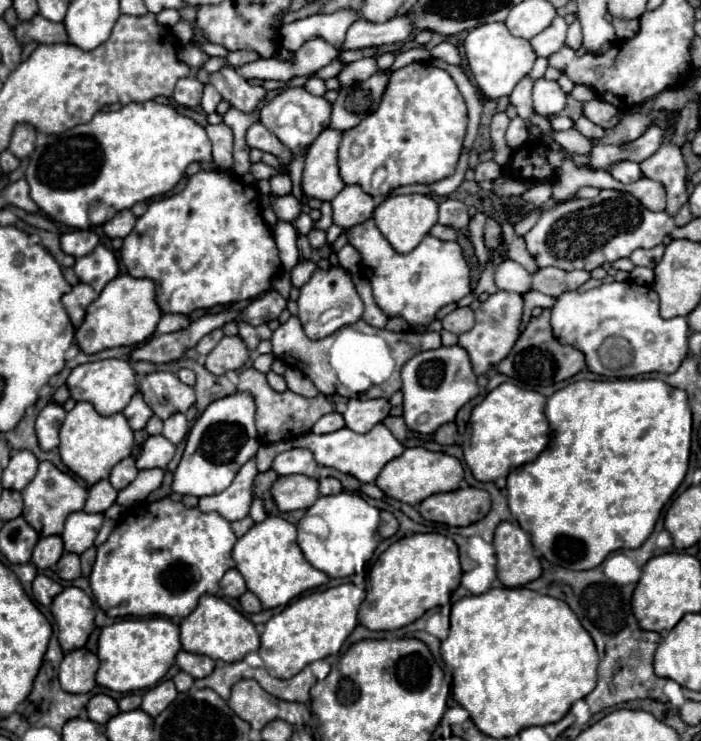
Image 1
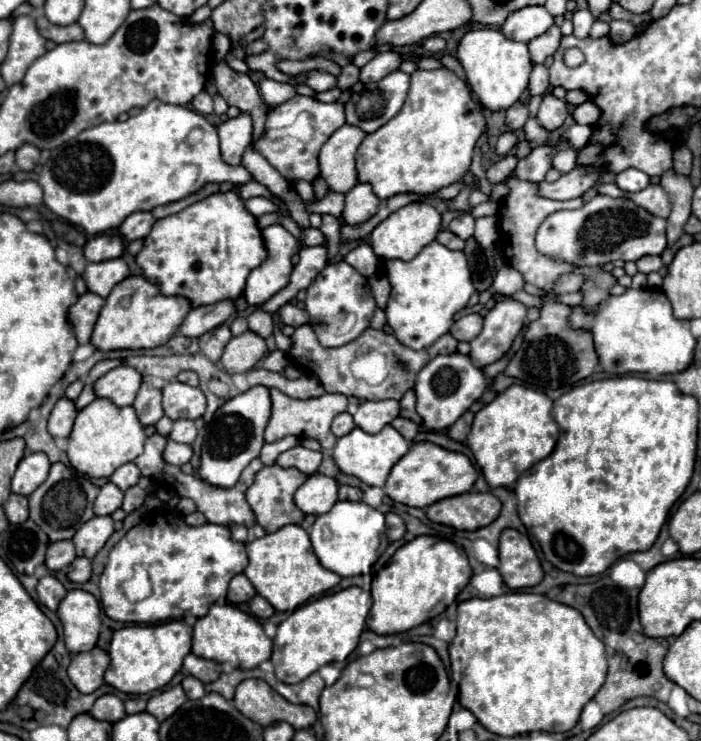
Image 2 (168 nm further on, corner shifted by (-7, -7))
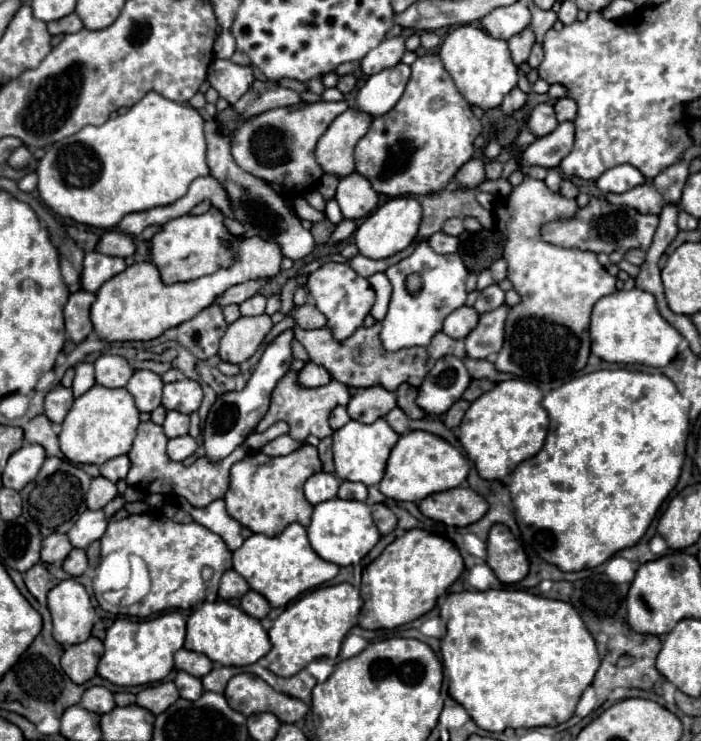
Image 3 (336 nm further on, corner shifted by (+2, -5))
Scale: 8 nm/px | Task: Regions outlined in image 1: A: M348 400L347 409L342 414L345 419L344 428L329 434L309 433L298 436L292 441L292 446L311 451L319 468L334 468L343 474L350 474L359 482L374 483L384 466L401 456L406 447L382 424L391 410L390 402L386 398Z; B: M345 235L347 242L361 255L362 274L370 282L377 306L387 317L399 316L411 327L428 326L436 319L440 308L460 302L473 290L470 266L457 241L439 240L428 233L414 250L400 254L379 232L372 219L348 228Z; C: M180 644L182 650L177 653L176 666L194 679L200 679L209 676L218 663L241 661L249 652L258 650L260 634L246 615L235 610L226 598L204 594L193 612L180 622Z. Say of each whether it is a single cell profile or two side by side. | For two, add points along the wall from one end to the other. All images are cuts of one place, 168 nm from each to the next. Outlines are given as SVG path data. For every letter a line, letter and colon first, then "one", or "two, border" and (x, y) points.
A: two, border (381, 423), (376, 423), (365, 432), (358, 432), (345, 427)
B: one
C: two, border (182, 649), (208, 655), (217, 663)

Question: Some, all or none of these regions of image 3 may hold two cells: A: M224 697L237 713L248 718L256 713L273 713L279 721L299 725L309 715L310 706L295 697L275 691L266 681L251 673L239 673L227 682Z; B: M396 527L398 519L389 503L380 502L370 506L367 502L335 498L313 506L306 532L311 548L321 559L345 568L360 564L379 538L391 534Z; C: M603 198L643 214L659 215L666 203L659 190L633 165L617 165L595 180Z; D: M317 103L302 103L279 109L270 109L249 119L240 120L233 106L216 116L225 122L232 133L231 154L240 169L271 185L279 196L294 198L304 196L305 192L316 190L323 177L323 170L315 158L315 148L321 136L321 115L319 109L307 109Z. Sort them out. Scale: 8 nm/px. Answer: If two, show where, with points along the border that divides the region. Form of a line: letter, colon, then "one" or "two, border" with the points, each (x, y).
A: one
B: two, border (371, 506), (370, 511), (374, 524), (382, 535)
C: two, border (646, 181), (623, 192), (605, 192), (603, 194)
D: one

